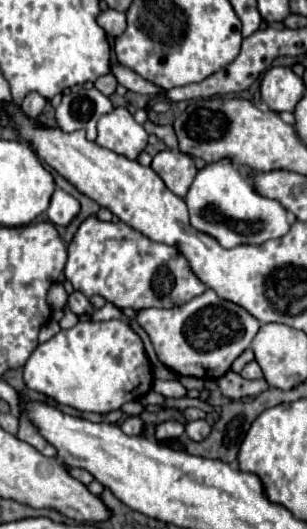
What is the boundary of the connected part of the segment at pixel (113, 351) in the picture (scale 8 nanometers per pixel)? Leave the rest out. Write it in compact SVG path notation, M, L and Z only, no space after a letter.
M111 319L111 321L97 321L97 323L79 321L75 327L59 331L47 343L39 345L23 367L23 381L25 381L27 389L47 395L47 397L55 399L57 403L69 405L77 411L93 411L93 413L103 415L103 413L119 409L127 401L133 401L133 399L139 399L141 395L145 395L151 389L153 375L151 375L149 361L143 353L143 343L141 343L139 335L127 323Z

